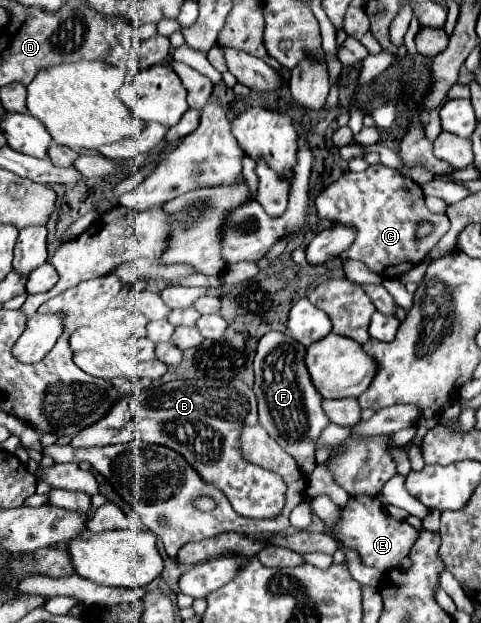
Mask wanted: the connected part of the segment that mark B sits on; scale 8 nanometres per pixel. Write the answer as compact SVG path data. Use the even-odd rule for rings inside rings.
M173 380L135 394L121 394L107 416L81 430L71 440L71 446L91 448L127 444L133 440L167 446L179 452L203 482L219 488L237 514L277 516L285 506L287 484L279 474L263 470L243 458L239 440L235 440L235 420L243 426L257 424L257 398L243 380Z

